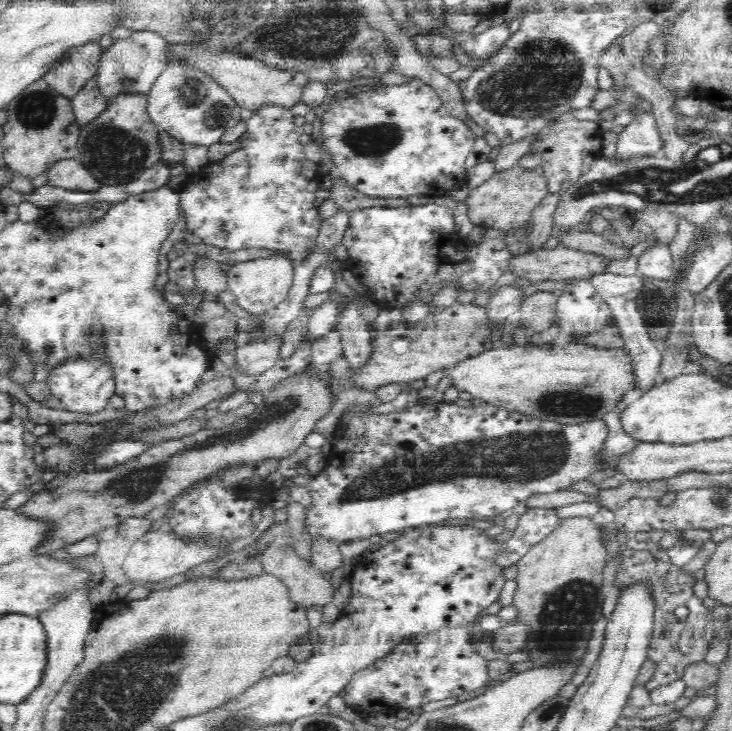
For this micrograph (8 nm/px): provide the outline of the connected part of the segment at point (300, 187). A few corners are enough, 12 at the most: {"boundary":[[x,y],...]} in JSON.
{"boundary":[[268,105],[180,192],[186,231],[306,262],[322,174]]}

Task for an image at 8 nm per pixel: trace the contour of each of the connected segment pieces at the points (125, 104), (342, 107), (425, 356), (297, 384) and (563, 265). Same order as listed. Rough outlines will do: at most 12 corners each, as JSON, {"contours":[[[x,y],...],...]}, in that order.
{"contours":[[[118,92],[79,125],[77,157],[100,185],[162,159],[146,92]],[[421,76],[333,103],[335,174],[432,200],[468,185],[476,135]],[[454,303],[372,333],[343,382],[376,391],[492,348],[484,307]],[[288,380],[255,414],[60,475],[18,507],[58,521],[36,555],[292,455],[332,406]],[[557,246],[515,257],[511,270],[532,282],[590,279],[614,258]]]}

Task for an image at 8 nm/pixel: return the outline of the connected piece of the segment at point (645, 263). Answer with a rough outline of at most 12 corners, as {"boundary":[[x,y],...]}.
{"boundary":[[666,243],[646,249],[637,260],[644,277],[668,280],[673,260]]}

